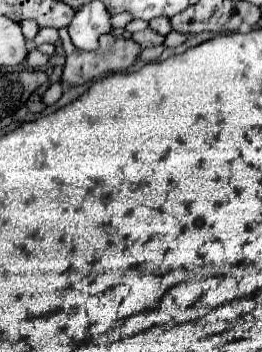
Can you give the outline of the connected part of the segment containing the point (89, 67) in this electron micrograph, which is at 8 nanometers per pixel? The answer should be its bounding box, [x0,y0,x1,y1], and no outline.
[61,29,141,85]

